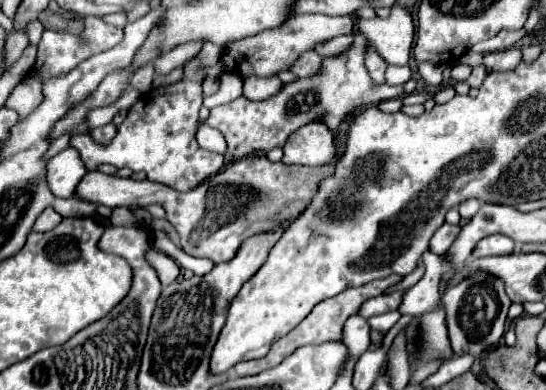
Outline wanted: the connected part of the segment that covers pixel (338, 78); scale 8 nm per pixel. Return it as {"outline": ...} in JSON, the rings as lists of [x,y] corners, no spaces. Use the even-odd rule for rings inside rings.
{"outline":[[[355,34],[355,44],[349,48],[345,54],[337,58],[327,58],[323,60],[323,70],[315,78],[301,78],[295,84],[285,84],[283,90],[265,100],[265,102],[251,102],[247,98],[237,98],[231,104],[213,108],[209,112],[209,118],[205,120],[207,126],[217,128],[225,140],[227,140],[227,152],[233,158],[245,158],[251,154],[263,154],[271,148],[283,146],[289,134],[299,130],[301,126],[313,122],[313,120],[323,120],[331,132],[337,130],[341,120],[355,112],[359,106],[365,104],[377,104],[381,100],[389,98],[399,98],[403,96],[403,85],[377,85],[363,62],[363,48],[367,46],[367,40],[359,34]]]}

